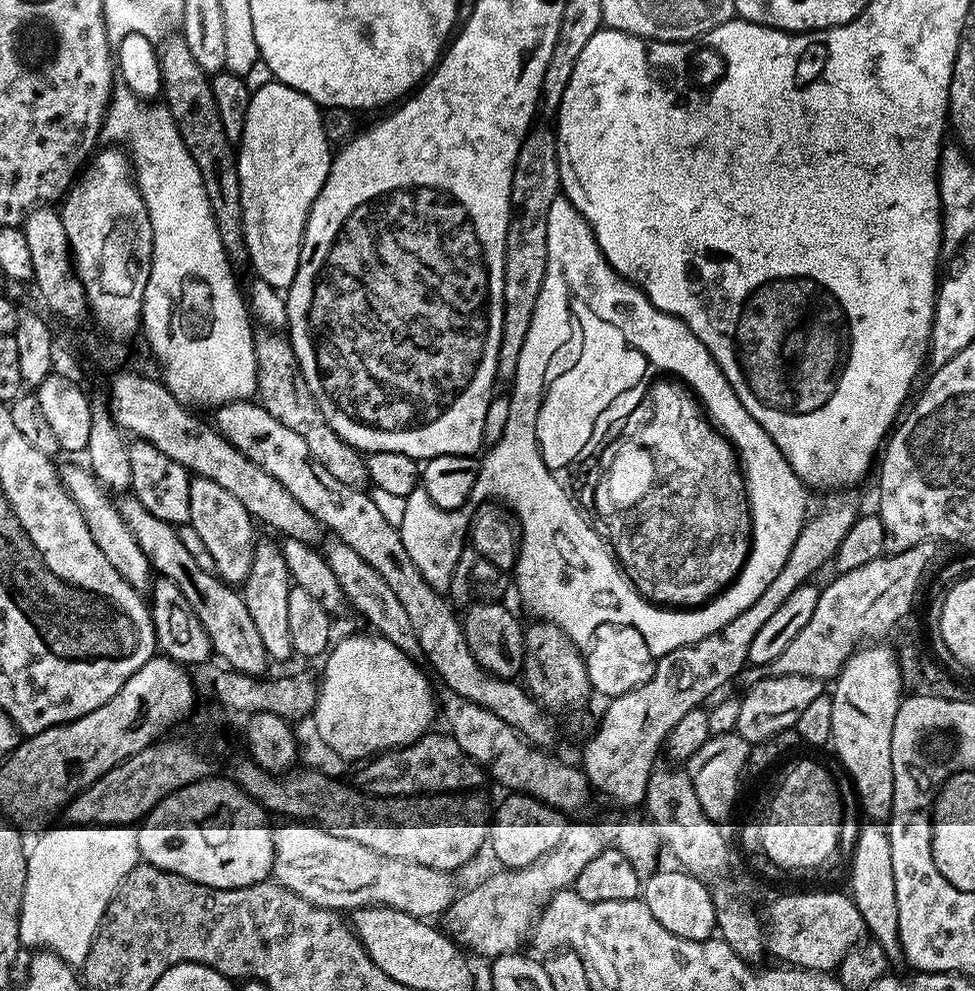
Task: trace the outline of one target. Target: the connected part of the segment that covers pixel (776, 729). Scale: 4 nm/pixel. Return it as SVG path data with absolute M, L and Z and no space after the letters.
M802 674L765 675L764 679L751 685L745 692L748 693L740 700L736 732L742 739L747 740L749 745L754 745L777 736L779 732L795 729L802 710L806 710L806 706L810 706L814 698L825 695L826 684L825 681L815 680Z

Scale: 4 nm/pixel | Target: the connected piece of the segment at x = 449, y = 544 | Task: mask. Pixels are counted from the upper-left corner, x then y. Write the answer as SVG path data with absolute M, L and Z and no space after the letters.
M423 487L403 497L404 513L398 519L402 546L406 546L406 554L410 554L410 562L418 566L422 578L438 593L449 591L452 576L455 575L460 563L460 551L466 548L466 529L470 520L460 510L440 508L424 493Z

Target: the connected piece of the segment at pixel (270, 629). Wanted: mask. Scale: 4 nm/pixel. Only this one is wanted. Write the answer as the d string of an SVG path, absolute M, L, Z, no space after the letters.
M257 539L252 549L250 570L242 585L242 595L246 610L250 610L250 619L254 621L258 635L262 638L262 646L266 646L266 654L272 662L293 659L294 656L286 603L292 587L284 555L280 552L280 544Z

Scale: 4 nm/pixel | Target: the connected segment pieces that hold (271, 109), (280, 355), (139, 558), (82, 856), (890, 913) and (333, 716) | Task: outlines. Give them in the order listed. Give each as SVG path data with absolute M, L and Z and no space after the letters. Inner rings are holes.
M266 82L257 92L251 93L246 122L236 152L242 202L240 221L244 231L244 245L248 251L247 263L252 264L256 271L253 273L259 279L277 290L287 290L294 280L306 218L328 176L332 157L328 147L330 141L325 117L309 96L279 82Z
M274 330L253 331L252 341L256 363L256 396L259 404L267 412L274 414L274 418L278 418L282 426L301 436L310 454L314 454L314 458L322 462L322 466L326 466L326 470L330 470L330 474L334 474L338 482L346 482L346 486L351 488L363 489L369 483L367 465L362 461L361 453L351 448L342 438L338 438L338 434L334 434L334 430L330 430L330 426L322 418L296 364L292 345Z
M61 463L58 471L64 488L78 506L78 510L82 512L82 518L86 520L86 530L90 530L90 538L94 538L94 546L102 550L106 562L110 562L110 566L118 570L118 574L128 585L141 594L147 593L154 579L154 573L146 554L142 554L142 546L138 546L138 542L132 539L132 532L122 519L117 505L108 501L109 493L105 491L100 481L83 463L80 464ZM119 536L124 540L116 540Z
M131 824L124 825L78 825L63 826L64 828L54 828L50 832L44 832L36 840L36 845L27 849L28 858L28 886L22 890L22 906L20 907L20 943L25 949L31 950L47 949L53 952L55 956L61 956L64 961L73 966L83 966L86 962L86 954L90 954L90 946L96 937L96 930L99 928L102 918L106 914L108 904L114 898L114 894L118 890L118 886L122 886L122 882L126 878L126 874L130 874L130 870L134 870L137 864L141 863L140 851L138 850L138 831Z
M880 822L865 823L865 828L856 836L856 845L852 848L852 869L848 872L848 884L854 906L864 919L864 927L874 935L875 943L884 949L897 947L900 939L898 930L898 898L894 890L894 858L890 850L890 838L887 827Z
M369 635L344 636L340 645L333 643L330 648L332 661L323 661L326 670L324 677L320 676L318 680L319 692L314 709L316 732L321 742L344 760L363 761L373 754L412 744L433 727L432 715L436 716L438 712L434 688L428 685L427 678L420 673L421 665L380 635Z

